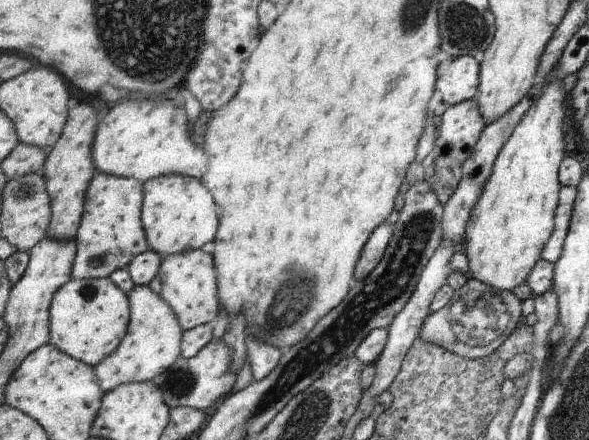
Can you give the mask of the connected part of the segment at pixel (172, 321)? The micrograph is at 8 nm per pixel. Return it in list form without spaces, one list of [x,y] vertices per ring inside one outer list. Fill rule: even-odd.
[[[137,285],[128,298],[132,306],[129,333],[117,351],[95,367],[95,376],[105,393],[128,383],[152,382],[157,376],[172,369],[182,356],[184,331],[169,304],[148,285]]]

